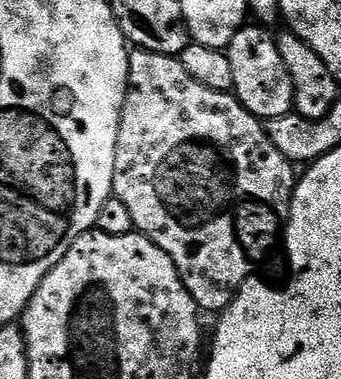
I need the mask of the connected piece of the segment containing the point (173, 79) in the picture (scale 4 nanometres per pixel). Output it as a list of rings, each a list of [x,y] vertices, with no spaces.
[[[135,48],[130,53],[130,78],[126,84],[126,98],[124,107],[120,115],[120,127],[118,128],[118,138],[116,139],[116,167],[114,168],[114,191],[113,196],[118,197],[120,204],[126,208],[126,213],[130,216],[130,221],[135,230],[147,237],[160,251],[172,259],[184,287],[192,295],[192,299],[198,305],[203,314],[221,314],[222,310],[234,302],[234,297],[240,291],[240,287],[259,272],[258,264],[270,253],[270,248],[274,244],[279,244],[284,233],[284,226],[290,217],[290,204],[294,198],[294,186],[296,184],[293,175],[293,164],[268,139],[266,126],[259,118],[254,117],[238,101],[238,98],[230,93],[212,91],[204,87],[204,83],[196,83],[188,71],[184,71],[184,63],[178,57],[160,55],[156,51]]]

